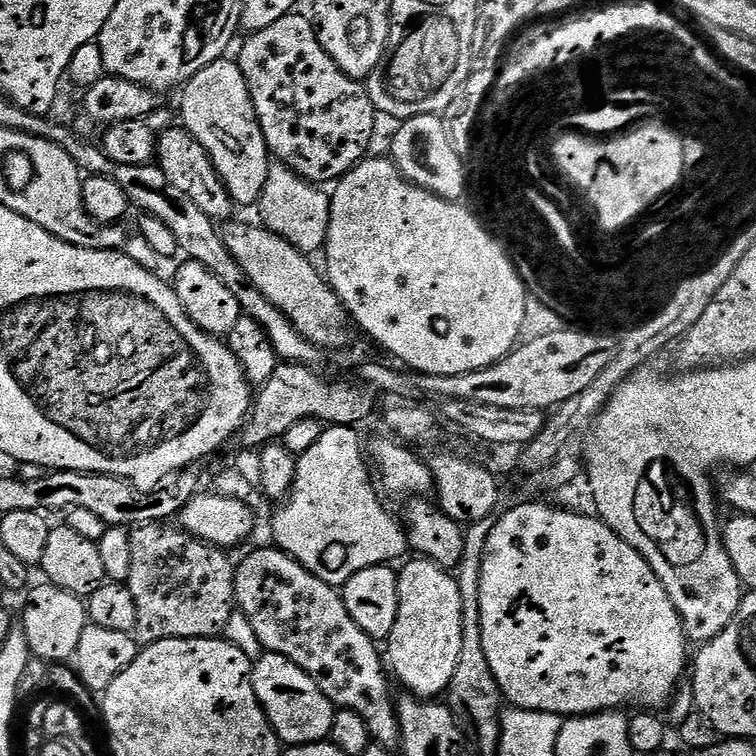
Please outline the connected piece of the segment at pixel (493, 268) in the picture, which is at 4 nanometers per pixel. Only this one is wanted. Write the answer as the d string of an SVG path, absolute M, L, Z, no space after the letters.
M365 158L359 164L354 165L347 174L335 181L330 192L332 205L330 206L330 226L328 227L328 243L326 245L326 253L328 252L326 279L332 289L336 291L336 296L343 304L345 313L370 339L377 340L390 355L397 356L404 364L409 364L414 370L413 373L420 374L418 372L422 372L421 374L425 377L449 376L450 374L466 374L474 370L482 370L496 364L513 348L517 347L518 341L521 339L520 331L524 328L524 319L528 316L530 293L520 281L512 257L508 255L504 245L496 239L495 235L485 225L484 229L463 208L465 206L463 203L444 200L440 196L435 196L433 192L426 191L425 188L411 184L391 159L372 159Z

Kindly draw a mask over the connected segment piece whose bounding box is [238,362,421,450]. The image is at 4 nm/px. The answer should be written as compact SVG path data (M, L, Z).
M277 363L271 378L259 385L252 410L248 413L238 441L244 448L259 450L265 444L283 437L290 426L299 420L319 420L337 427L353 427L366 419L383 395L380 388L417 388L421 381L412 376L402 376L380 364L364 364L356 372L348 372L332 382L322 378L315 369L301 364Z

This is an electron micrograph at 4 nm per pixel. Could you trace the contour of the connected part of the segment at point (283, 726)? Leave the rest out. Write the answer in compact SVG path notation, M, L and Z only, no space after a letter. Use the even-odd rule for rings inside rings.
M277 652L261 654L252 666L252 685L277 738L285 745L319 744L331 737L337 709L326 698L326 694L322 694L316 684L316 677L294 666L290 658Z

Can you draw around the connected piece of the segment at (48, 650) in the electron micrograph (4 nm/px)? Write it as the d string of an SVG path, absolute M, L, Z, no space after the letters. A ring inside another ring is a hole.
M40 582L36 587L33 585L27 596L20 626L27 636L33 657L53 663L69 661L75 655L82 630L88 623L83 599L47 582Z

